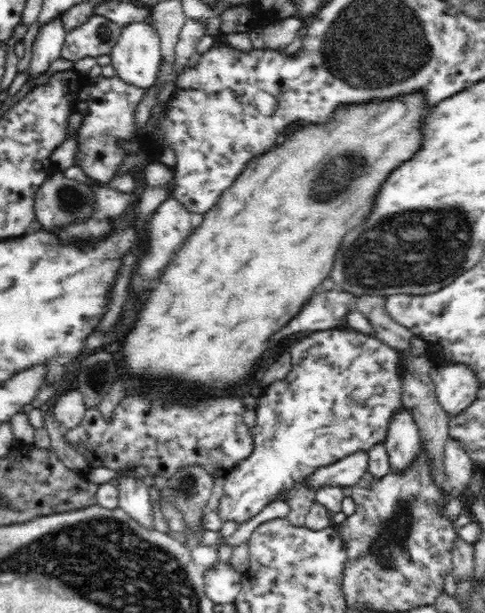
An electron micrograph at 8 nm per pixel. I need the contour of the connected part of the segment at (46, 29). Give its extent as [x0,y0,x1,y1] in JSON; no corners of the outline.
[29,16,67,78]

